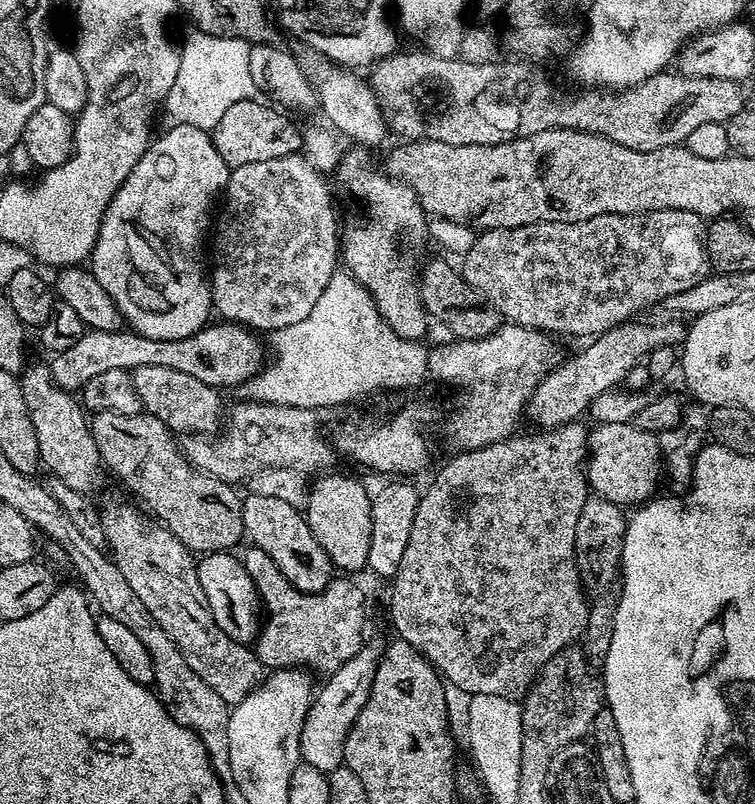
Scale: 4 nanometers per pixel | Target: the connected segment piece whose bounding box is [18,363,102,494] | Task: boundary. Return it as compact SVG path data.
M47 363L31 364L19 373L18 379L30 422L34 422L34 434L38 434L41 465L45 469L48 467L53 472L51 475L66 486L85 494L91 493L102 473L102 461L92 437L89 417L81 401L71 391L64 391L56 384Z

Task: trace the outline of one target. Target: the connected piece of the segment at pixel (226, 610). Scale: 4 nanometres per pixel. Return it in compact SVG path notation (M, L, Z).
M231 551L201 555L196 566L196 577L202 586L204 603L216 625L239 644L251 645L262 627L262 601L243 563L232 555Z

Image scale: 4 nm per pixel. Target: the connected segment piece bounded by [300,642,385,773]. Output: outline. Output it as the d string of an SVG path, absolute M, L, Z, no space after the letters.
M362 644L353 658L347 659L338 670L327 675L324 686L313 697L310 710L303 722L300 754L303 763L314 766L323 772L333 772L343 765L346 738L353 728L354 722L361 713L362 706L370 694L370 686L374 686L374 674L384 657L385 645Z

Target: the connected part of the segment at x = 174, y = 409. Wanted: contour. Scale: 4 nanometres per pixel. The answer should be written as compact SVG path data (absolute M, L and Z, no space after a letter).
M144 366L131 373L134 386L138 390L143 411L158 418L174 434L191 434L193 436L211 437L219 433L226 419L226 403L217 389L206 382L198 382L182 370L170 370L170 366Z

